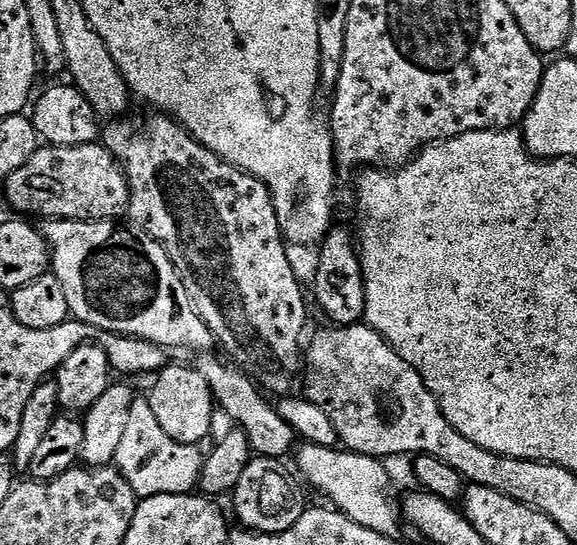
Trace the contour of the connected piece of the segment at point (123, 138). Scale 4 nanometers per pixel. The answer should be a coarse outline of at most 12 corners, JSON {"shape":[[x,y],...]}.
{"shape":[[156,113],[101,134],[129,218],[287,396],[307,298],[271,189]]}

